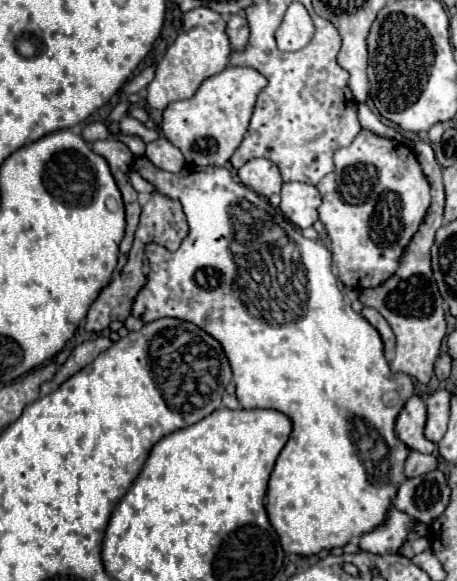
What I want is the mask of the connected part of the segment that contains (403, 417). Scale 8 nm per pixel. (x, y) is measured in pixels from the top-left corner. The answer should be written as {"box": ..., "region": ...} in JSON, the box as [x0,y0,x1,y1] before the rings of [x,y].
{"box":[395,396,435,454],"region":[[[411,396],[409,402],[403,406],[403,410],[401,410],[399,416],[397,416],[395,432],[397,432],[397,436],[399,436],[411,450],[417,450],[417,452],[423,452],[423,454],[431,454],[431,452],[435,450],[435,444],[433,444],[431,440],[427,440],[425,434],[423,434],[425,422],[427,422],[427,406],[425,406],[425,402],[423,402],[419,396]]]}

